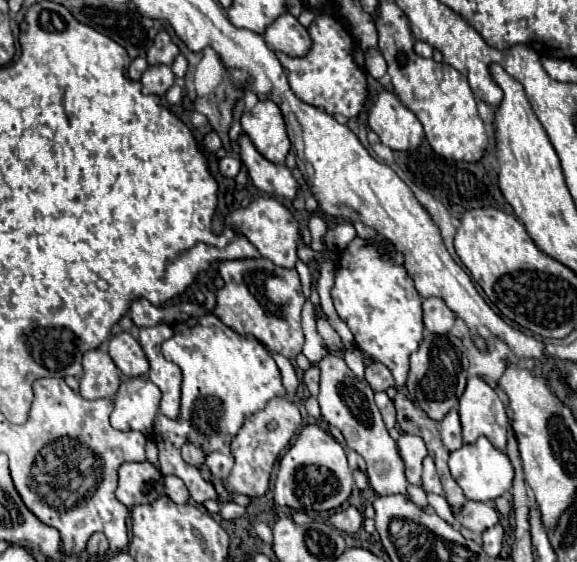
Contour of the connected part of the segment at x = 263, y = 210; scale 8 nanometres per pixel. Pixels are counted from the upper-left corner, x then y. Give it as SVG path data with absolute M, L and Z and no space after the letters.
M259 197L259 199L251 201L249 207L235 209L233 213L229 213L225 217L225 227L247 237L247 241L251 245L255 245L255 249L265 259L273 261L277 267L287 267L287 269L295 267L295 263L297 263L295 249L297 249L297 241L299 241L299 225L297 225L295 217L291 215L291 211L275 197Z

